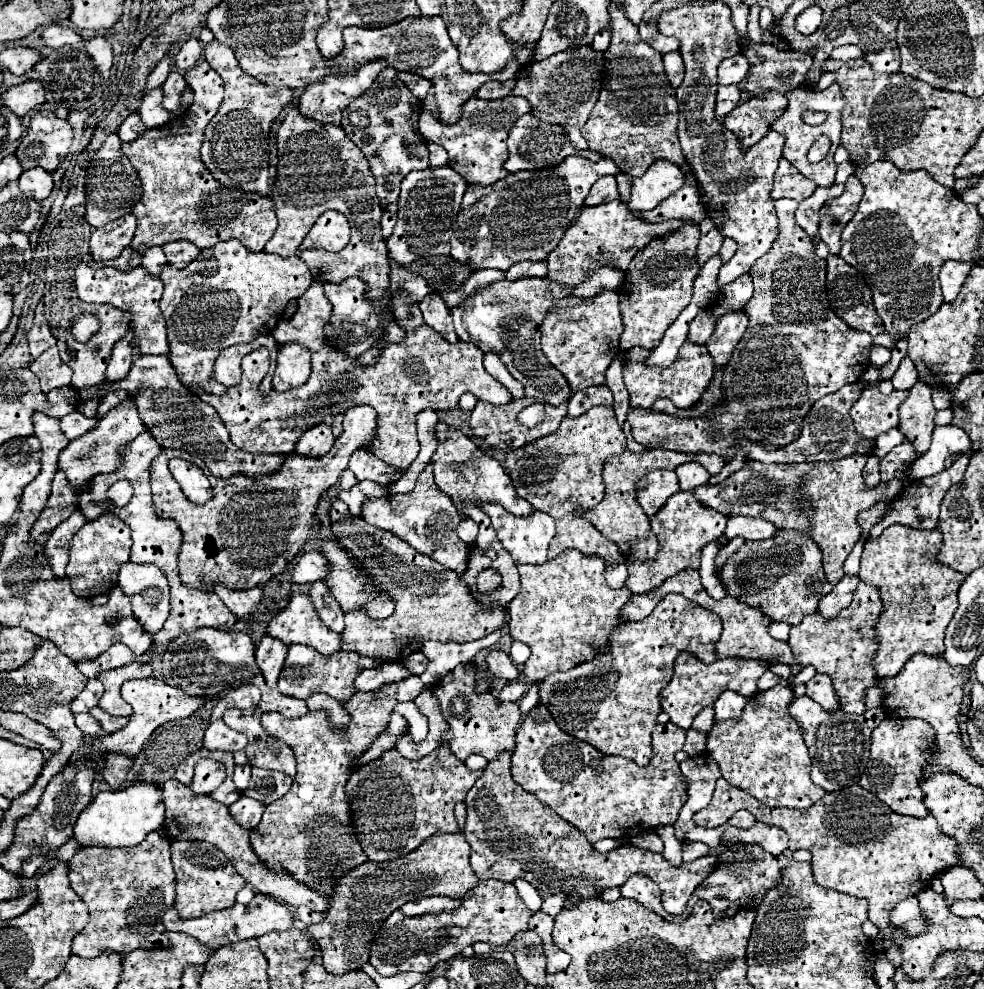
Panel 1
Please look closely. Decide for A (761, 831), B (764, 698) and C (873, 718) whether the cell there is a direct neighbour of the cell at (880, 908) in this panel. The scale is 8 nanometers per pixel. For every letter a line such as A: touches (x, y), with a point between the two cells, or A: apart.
A: touches (779, 828)
B: touches (767, 804)
C: touches (842, 789)

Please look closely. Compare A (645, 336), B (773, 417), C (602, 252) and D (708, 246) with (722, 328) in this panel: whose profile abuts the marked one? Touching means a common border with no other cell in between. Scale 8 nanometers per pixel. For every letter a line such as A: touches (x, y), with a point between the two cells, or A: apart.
A: apart
B: touches (741, 337)
C: apart
D: apart

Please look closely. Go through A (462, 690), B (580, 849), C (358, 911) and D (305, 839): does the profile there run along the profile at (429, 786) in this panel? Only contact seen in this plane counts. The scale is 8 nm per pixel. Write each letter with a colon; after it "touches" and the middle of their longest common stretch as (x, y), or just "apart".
A: touches (451, 751)
B: touches (472, 786)
C: touches (415, 847)
D: touches (350, 817)

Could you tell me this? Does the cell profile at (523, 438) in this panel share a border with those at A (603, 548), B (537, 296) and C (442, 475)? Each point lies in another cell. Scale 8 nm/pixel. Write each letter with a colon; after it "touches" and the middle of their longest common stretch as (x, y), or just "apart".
A: touches (537, 439)
B: touches (556, 405)
C: touches (482, 450)

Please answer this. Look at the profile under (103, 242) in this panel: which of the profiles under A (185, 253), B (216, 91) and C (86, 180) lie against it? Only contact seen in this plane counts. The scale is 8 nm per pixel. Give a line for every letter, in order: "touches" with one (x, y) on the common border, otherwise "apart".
A: apart
B: touches (135, 227)
C: touches (112, 220)

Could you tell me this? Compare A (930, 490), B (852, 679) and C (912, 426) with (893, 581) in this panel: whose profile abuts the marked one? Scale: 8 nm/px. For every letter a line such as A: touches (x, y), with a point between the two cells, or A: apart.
A: touches (904, 525)
B: touches (875, 625)
C: apart

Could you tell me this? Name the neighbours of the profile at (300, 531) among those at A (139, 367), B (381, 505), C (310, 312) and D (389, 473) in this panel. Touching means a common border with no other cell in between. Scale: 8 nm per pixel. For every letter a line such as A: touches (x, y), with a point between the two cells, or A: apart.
A: touches (246, 474)
B: apart
C: touches (376, 418)
D: touches (351, 455)

